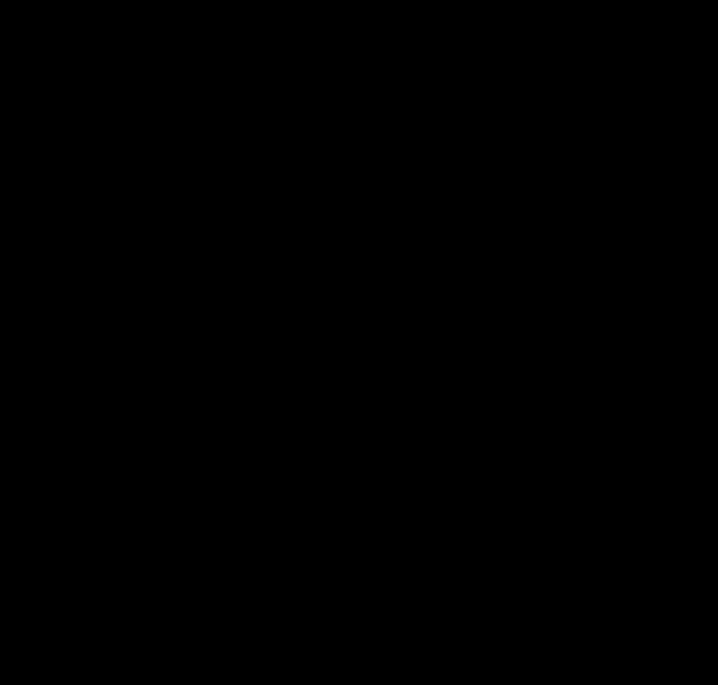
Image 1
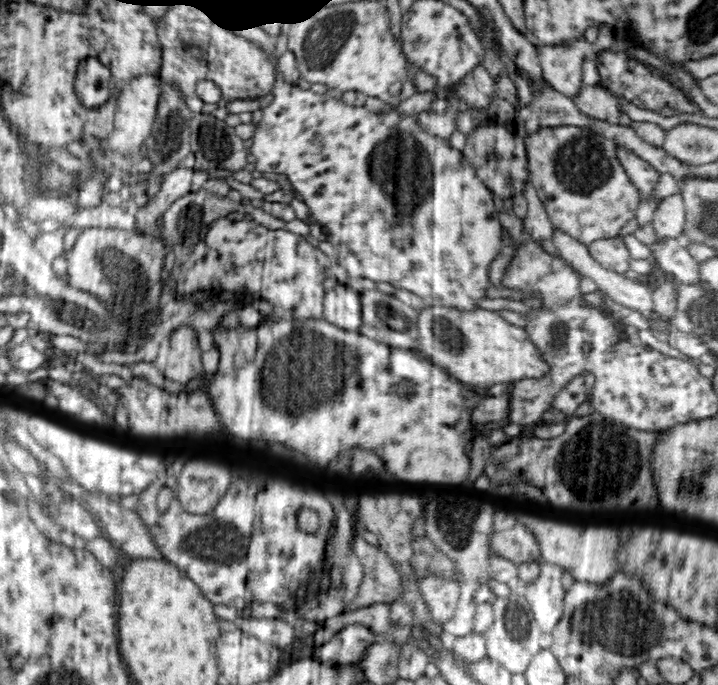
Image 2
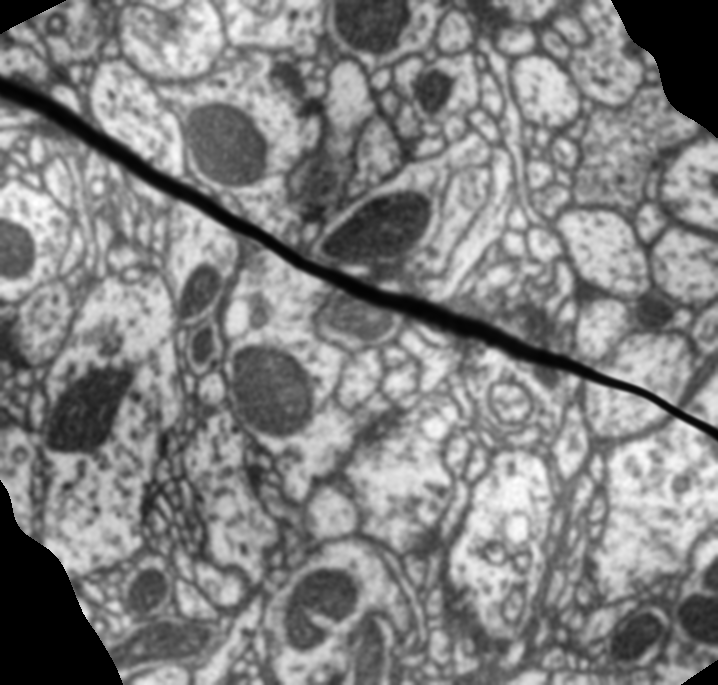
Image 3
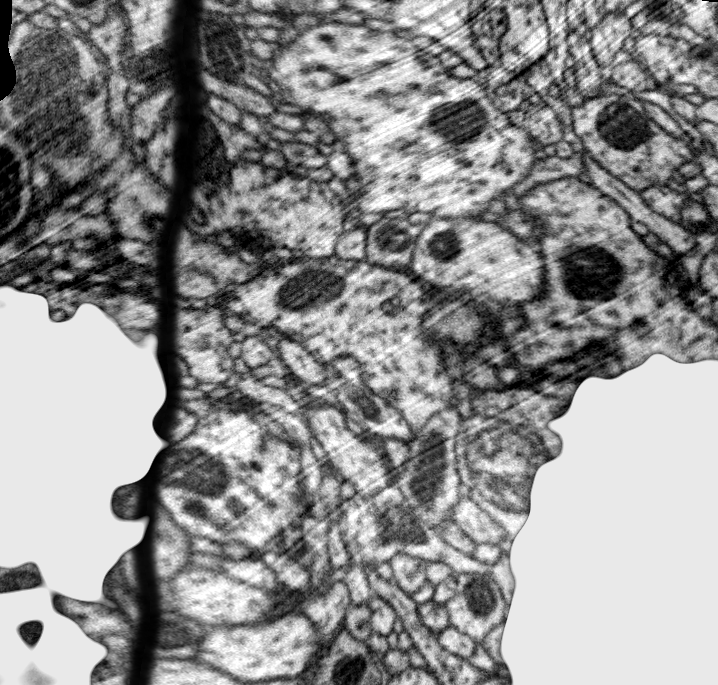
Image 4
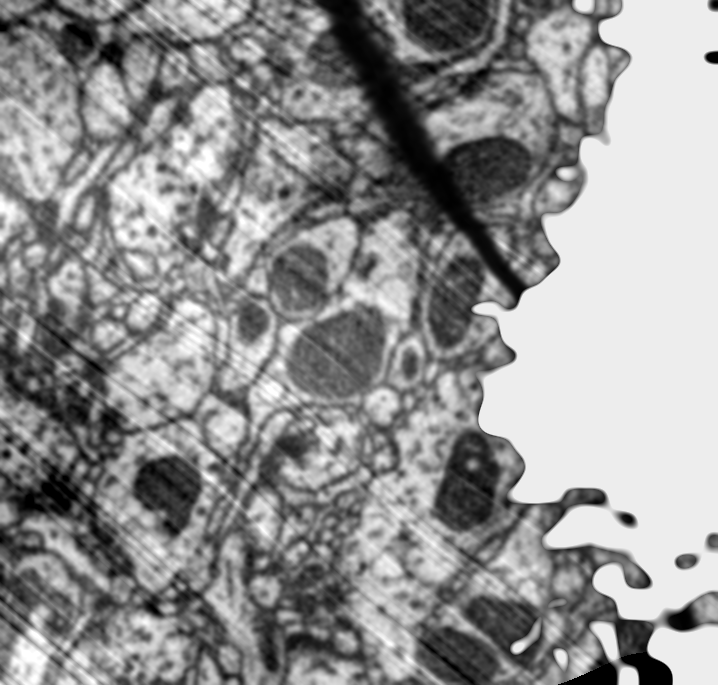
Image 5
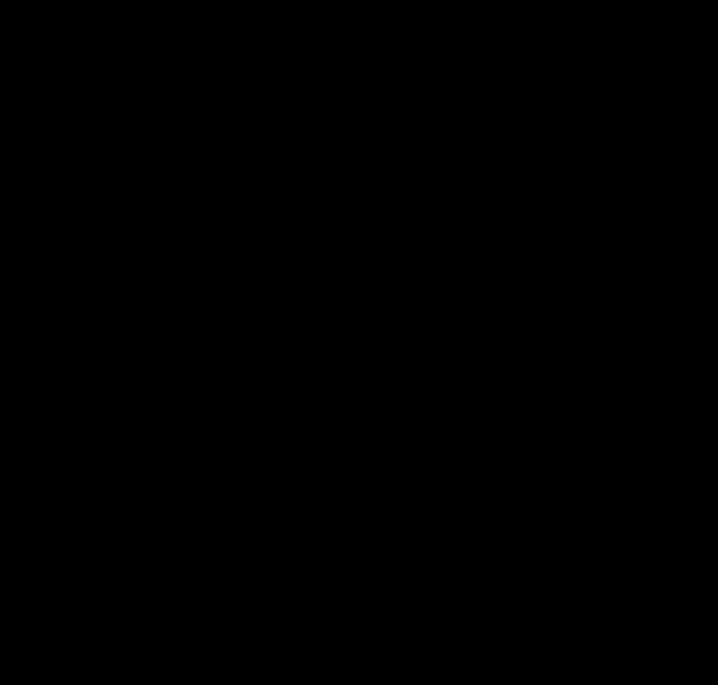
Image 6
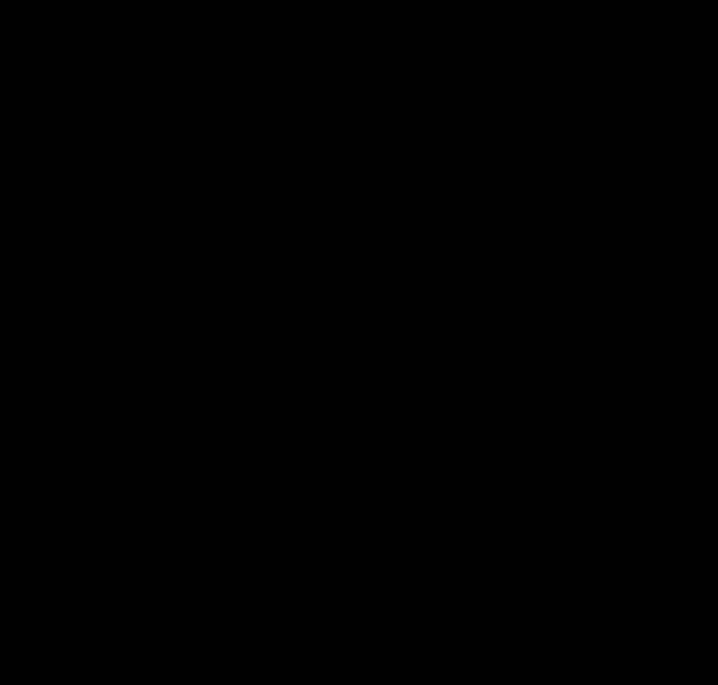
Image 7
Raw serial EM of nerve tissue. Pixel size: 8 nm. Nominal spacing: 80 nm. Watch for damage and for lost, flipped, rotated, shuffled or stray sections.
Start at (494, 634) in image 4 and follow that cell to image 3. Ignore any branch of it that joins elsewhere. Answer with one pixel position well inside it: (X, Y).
(454, 32)

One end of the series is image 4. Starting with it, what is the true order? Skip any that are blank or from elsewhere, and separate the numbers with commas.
4, 2, 3, 5

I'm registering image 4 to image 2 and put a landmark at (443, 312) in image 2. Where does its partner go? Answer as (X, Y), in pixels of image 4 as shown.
(451, 229)

